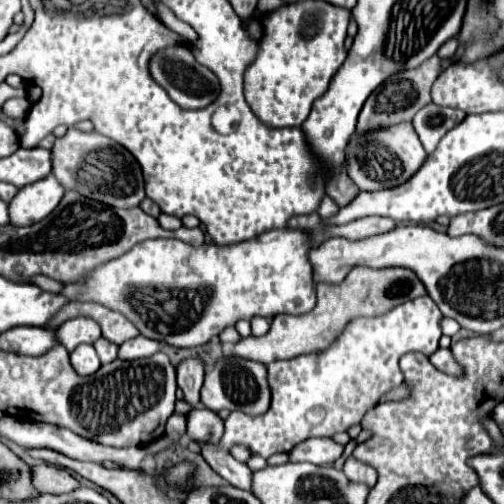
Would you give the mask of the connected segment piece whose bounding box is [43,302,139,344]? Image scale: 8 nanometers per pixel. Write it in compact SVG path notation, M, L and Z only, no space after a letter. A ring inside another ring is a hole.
M69 302L43 328L57 330L65 320L77 316L95 320L101 328L103 338L107 338L113 344L123 344L125 340L131 340L133 336L139 334L139 330L131 322L127 322L125 316L119 316L119 312L111 312L109 308L103 308L101 304L95 302Z

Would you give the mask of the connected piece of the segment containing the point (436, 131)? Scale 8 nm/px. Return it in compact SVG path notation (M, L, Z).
M437 104L423 106L413 118L413 126L419 134L419 140L425 148L425 152L431 154L435 150L435 146L439 144L439 140L451 128L455 128L463 118L465 118L465 114L455 108L443 108Z

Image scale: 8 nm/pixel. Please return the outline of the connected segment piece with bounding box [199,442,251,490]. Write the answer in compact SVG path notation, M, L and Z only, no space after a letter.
M199 442L201 446L201 456L205 458L205 462L219 474L223 476L229 484L233 484L235 488L241 490L251 490L251 470L247 468L247 464L237 462L227 450L217 448L215 444L209 442Z

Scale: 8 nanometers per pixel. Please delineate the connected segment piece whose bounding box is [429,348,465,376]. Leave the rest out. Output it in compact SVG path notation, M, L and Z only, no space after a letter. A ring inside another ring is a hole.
M439 348L429 360L431 360L431 364L433 364L437 370L441 370L441 372L445 372L445 374L451 374L451 376L463 376L463 374L465 374L465 370L463 370L461 364L453 358L453 354L451 354L449 348Z

